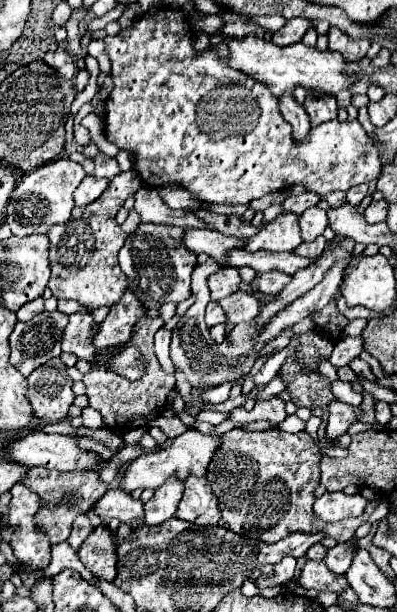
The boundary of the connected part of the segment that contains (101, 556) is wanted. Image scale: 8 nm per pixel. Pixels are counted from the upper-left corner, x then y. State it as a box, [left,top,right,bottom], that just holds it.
[80,523,116,581]

